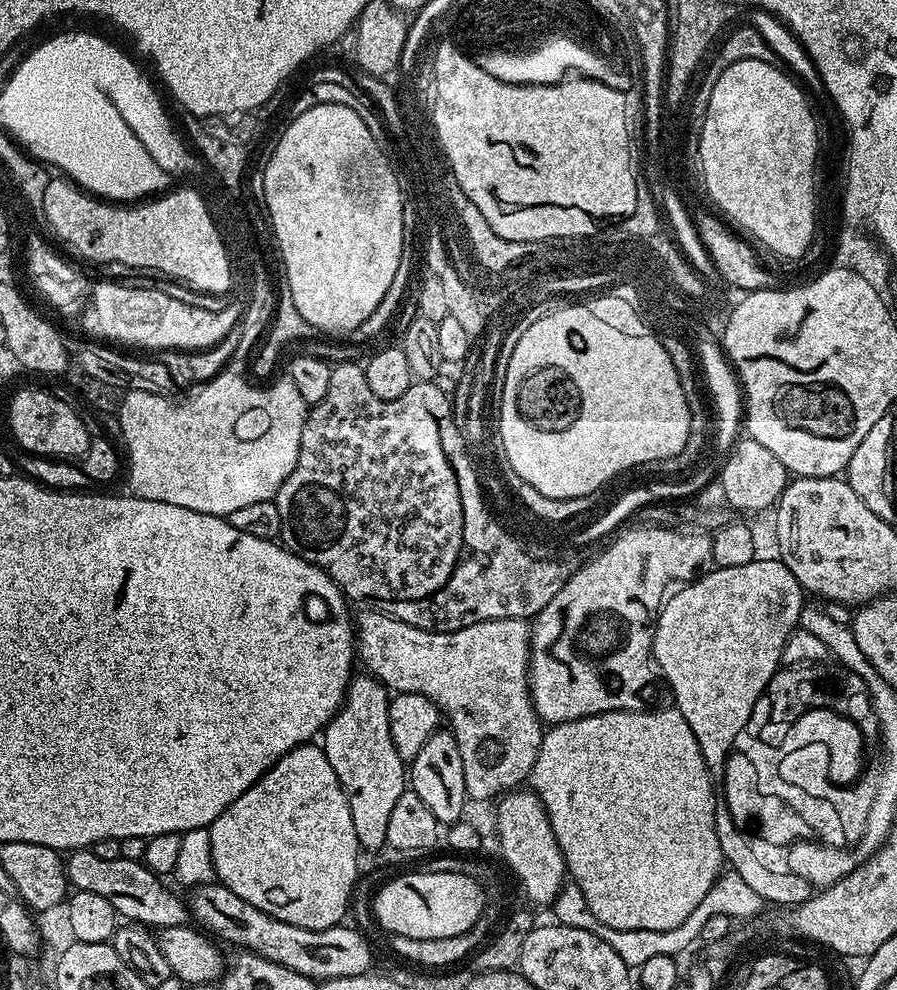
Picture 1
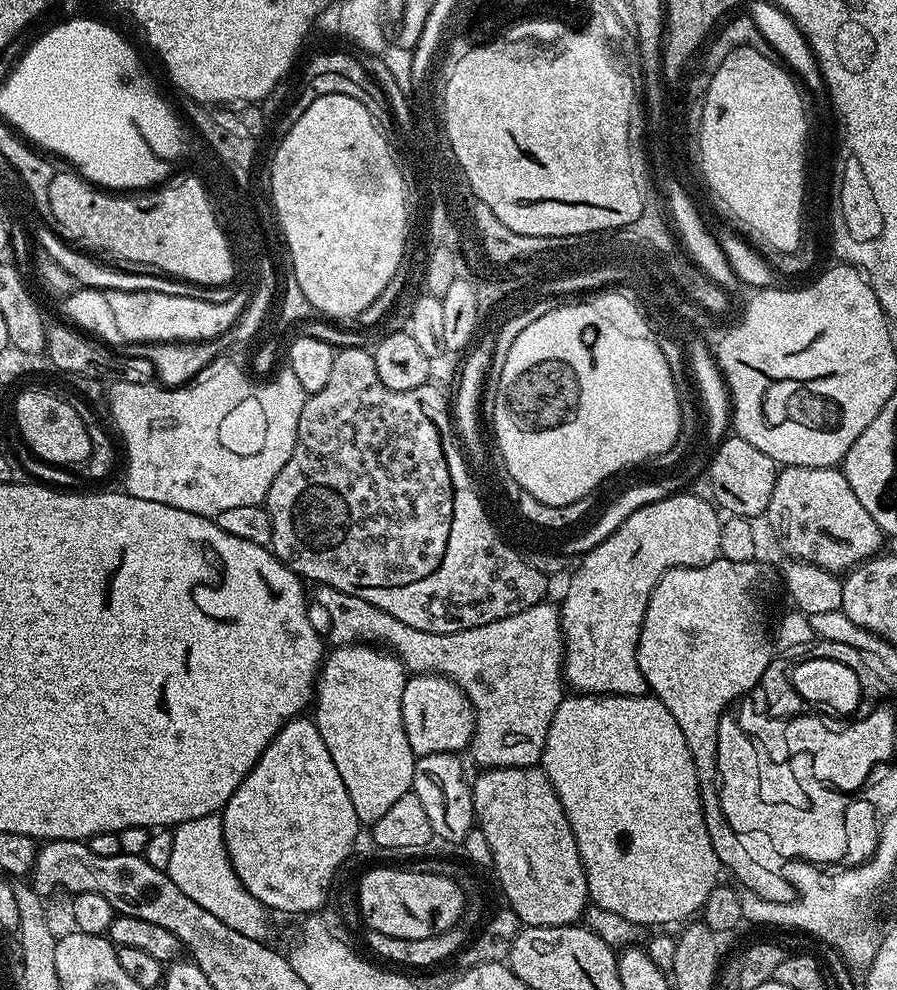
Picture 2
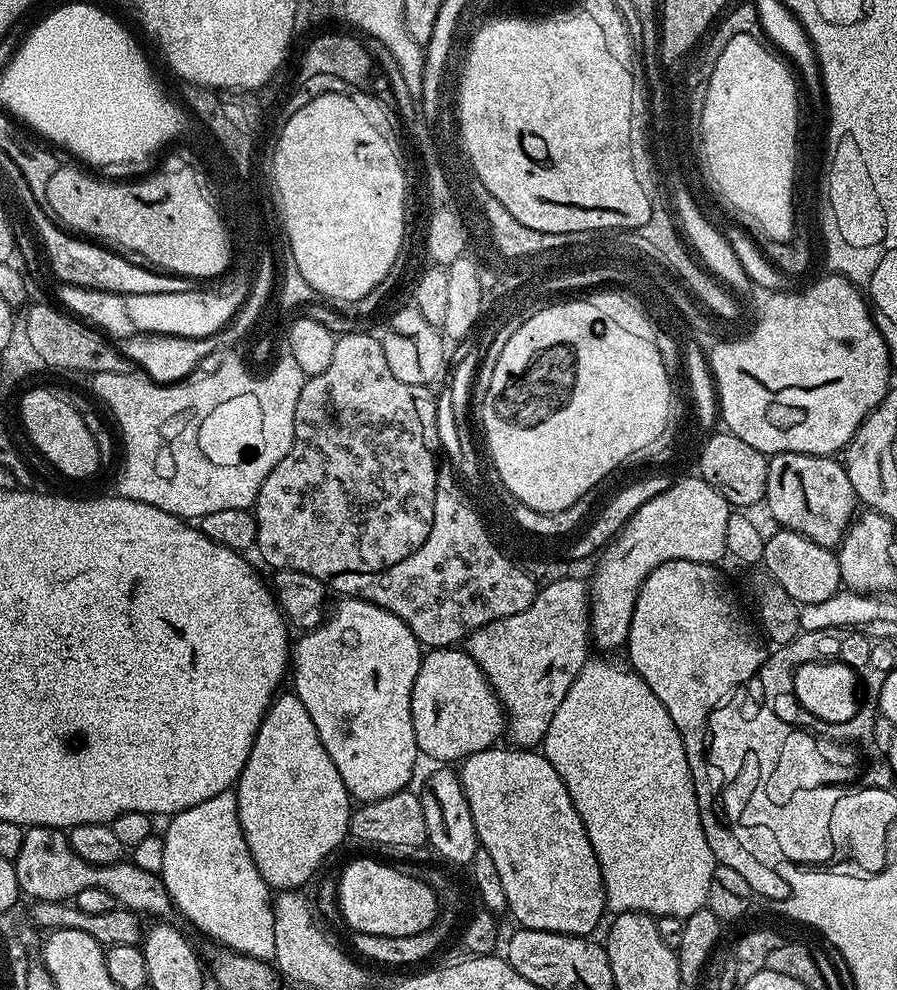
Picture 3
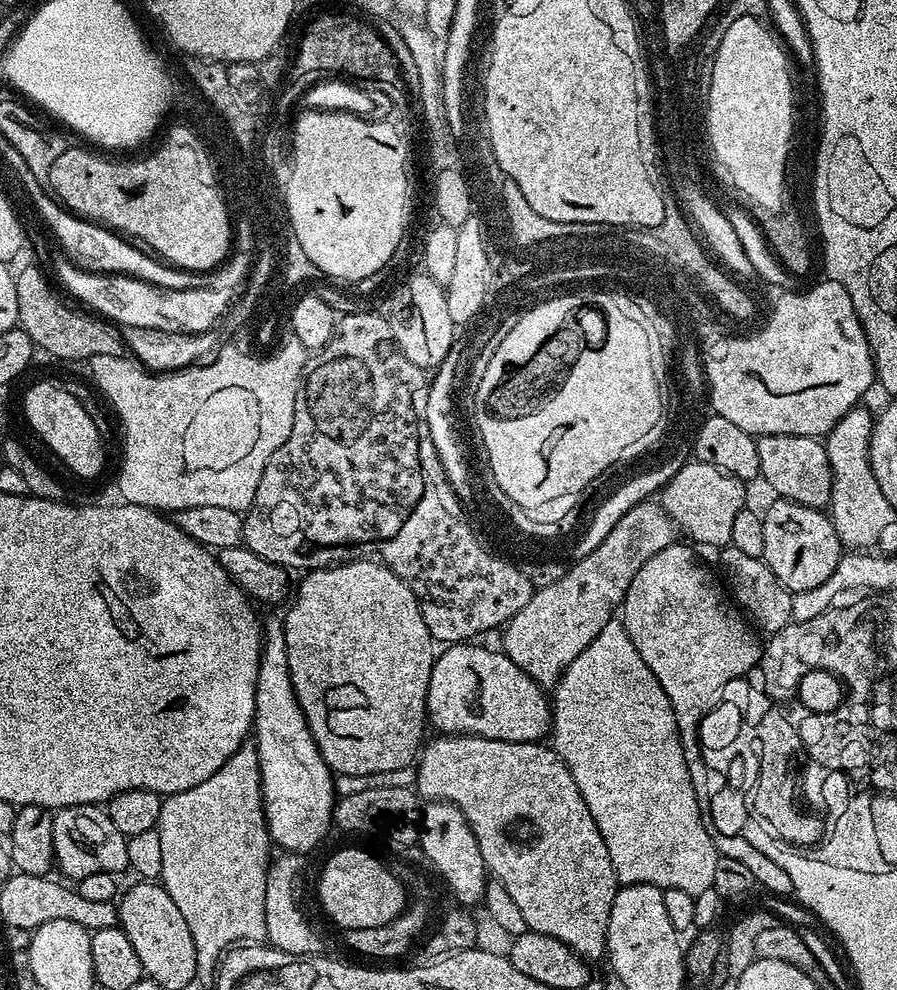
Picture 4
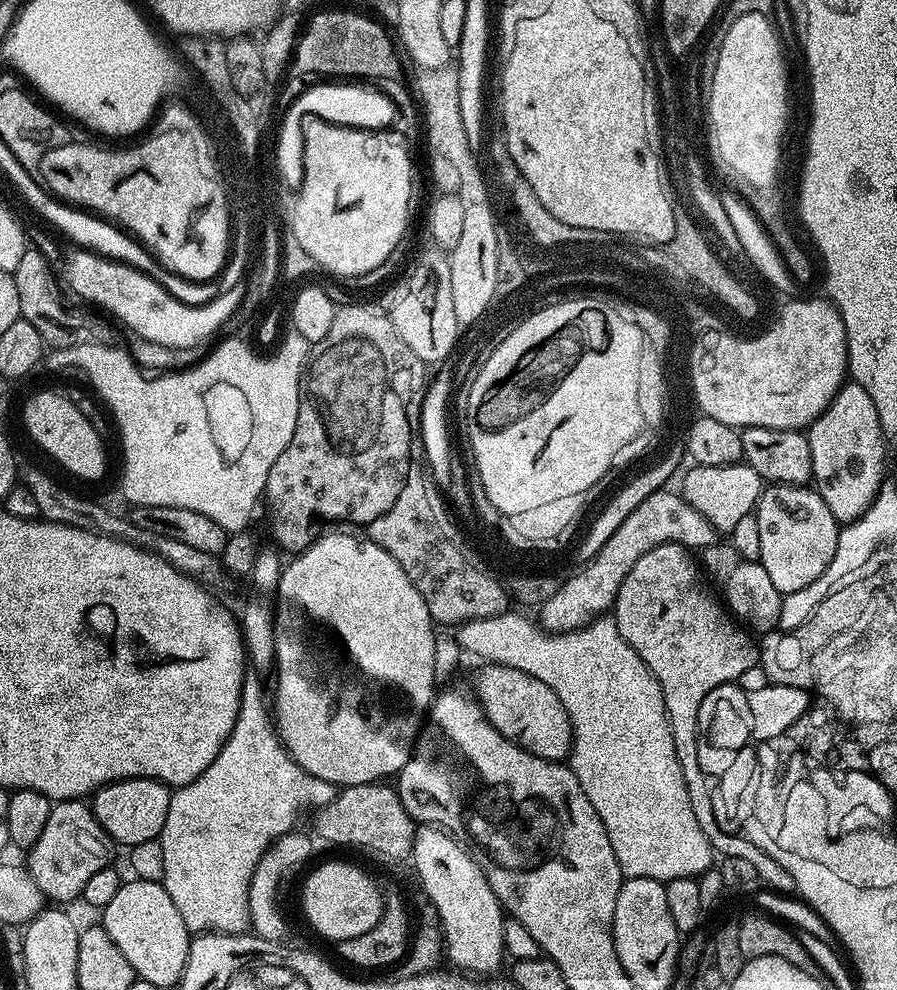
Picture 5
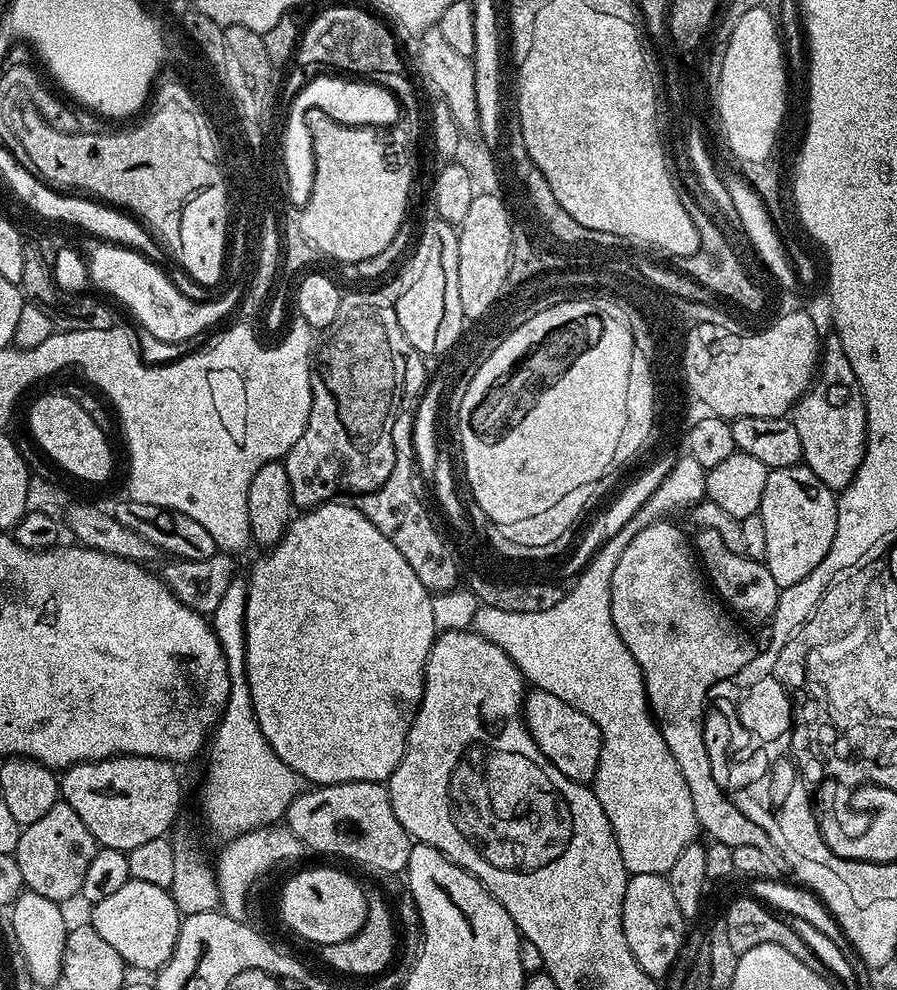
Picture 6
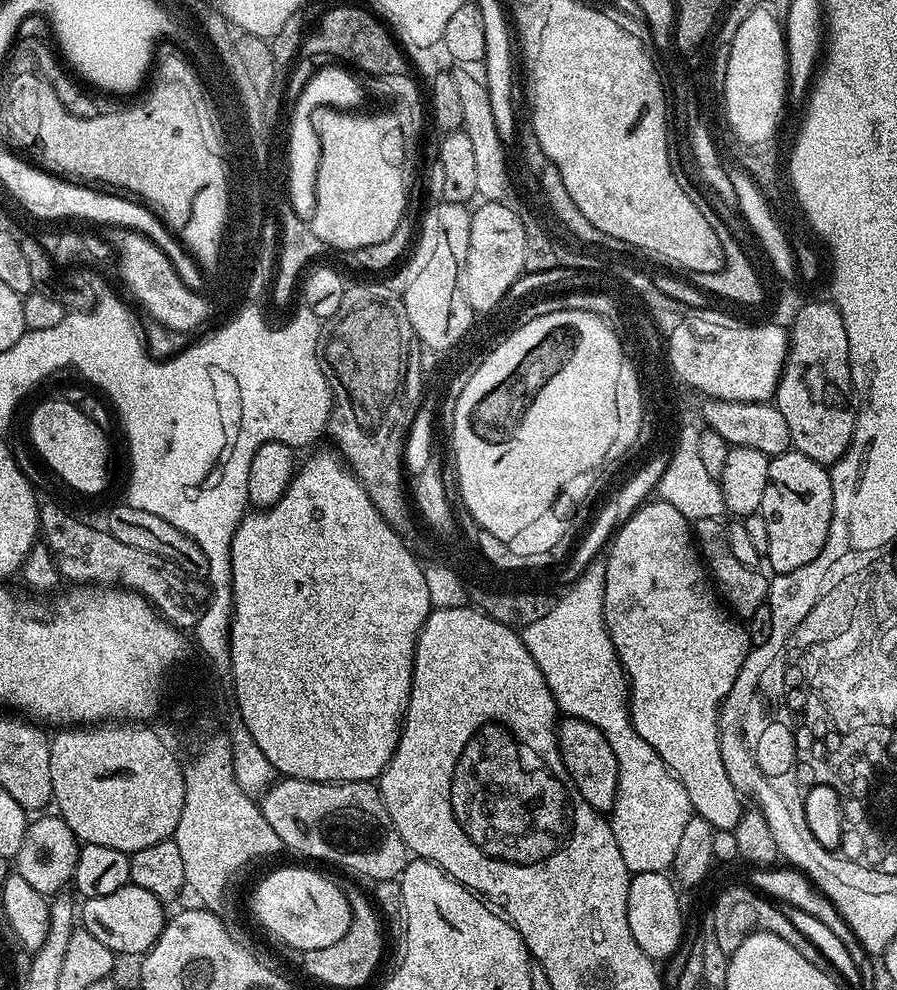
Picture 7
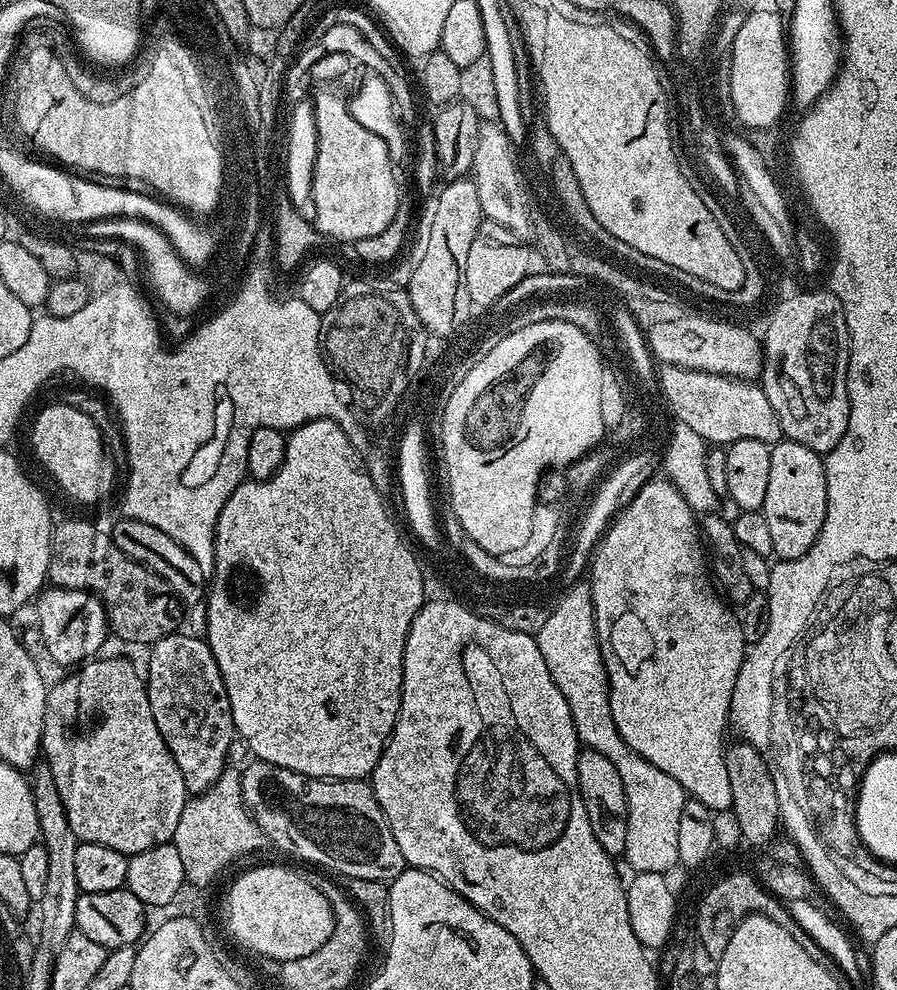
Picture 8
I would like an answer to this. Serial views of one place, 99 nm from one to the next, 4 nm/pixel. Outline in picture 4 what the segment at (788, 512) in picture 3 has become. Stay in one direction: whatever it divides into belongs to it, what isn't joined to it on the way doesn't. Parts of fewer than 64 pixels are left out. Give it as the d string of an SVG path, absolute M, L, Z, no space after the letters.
M765 436L757 439L760 476L779 499L792 500L803 508L824 510L832 503L832 471L824 444L810 436Z

